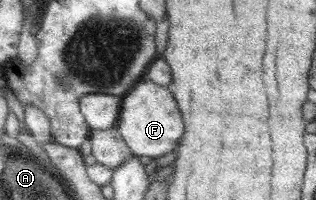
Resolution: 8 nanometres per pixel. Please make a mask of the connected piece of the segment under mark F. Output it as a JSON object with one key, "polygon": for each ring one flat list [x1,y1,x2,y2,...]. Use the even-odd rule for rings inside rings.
{"polygon":[[144,78,122,96,115,127,132,155,150,158,161,157,175,149,184,132,182,113,170,90]]}

